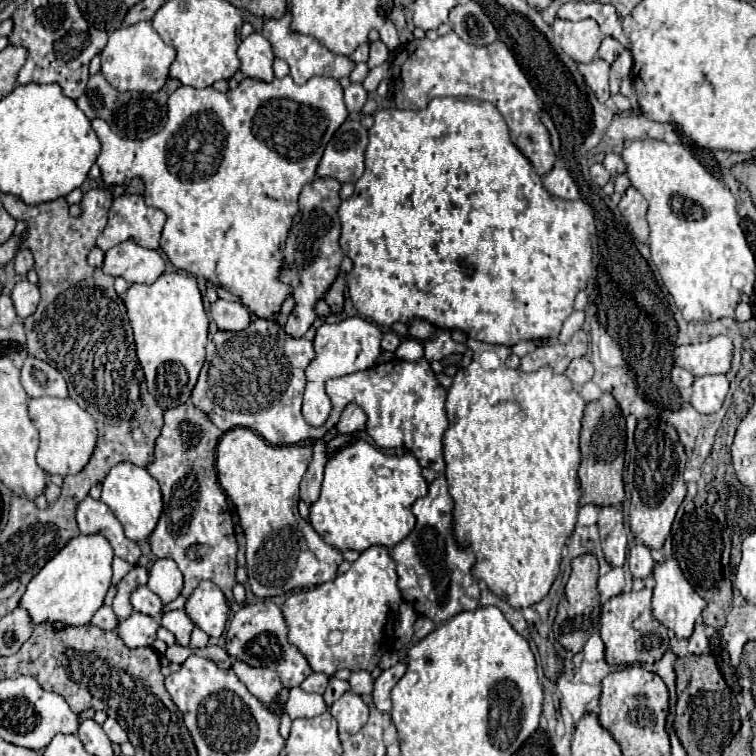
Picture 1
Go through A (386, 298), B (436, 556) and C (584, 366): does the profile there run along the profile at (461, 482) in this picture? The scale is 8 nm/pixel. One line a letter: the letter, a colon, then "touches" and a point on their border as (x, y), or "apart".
A: touches (486, 342)
B: touches (452, 529)
C: touches (571, 383)

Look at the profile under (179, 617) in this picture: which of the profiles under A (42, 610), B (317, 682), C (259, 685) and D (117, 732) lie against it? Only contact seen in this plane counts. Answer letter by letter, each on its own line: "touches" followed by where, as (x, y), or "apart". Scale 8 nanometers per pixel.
A: apart
B: apart
C: apart
D: apart

